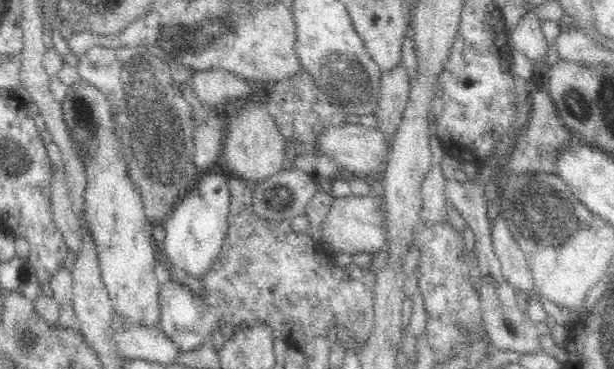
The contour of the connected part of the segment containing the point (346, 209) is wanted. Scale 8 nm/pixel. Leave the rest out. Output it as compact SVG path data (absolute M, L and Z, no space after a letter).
M368 194L341 199L333 198L325 219L321 221L318 237L311 237L319 242L331 255L353 256L356 253L377 253L385 241L385 234L381 230L381 216L378 212L378 199Z

